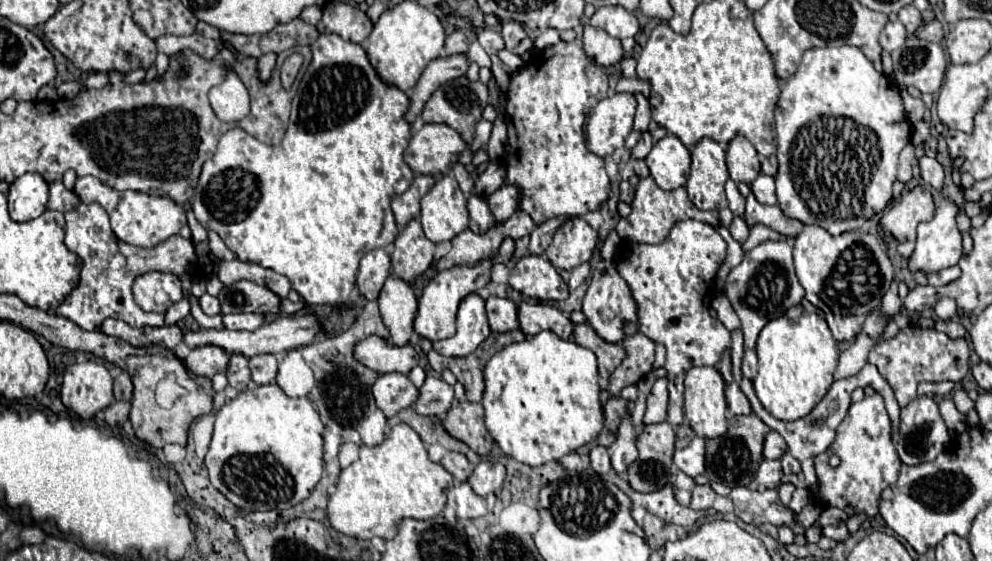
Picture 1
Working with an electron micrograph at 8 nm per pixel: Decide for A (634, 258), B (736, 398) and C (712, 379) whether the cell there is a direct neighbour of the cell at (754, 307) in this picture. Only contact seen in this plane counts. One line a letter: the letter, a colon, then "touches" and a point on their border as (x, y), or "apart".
A: touches (742, 339)
B: apart
C: apart

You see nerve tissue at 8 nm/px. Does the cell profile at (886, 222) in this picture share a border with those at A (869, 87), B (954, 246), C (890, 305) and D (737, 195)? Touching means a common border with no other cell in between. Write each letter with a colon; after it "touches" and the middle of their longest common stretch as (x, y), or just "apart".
A: touches (885, 208)
B: touches (926, 221)
C: apart
D: apart

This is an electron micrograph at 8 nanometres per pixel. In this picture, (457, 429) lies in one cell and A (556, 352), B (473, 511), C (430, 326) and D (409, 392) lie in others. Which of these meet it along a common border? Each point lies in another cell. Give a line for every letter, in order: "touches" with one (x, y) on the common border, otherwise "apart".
A: touches (485, 425)
B: apart
C: apart
D: apart

